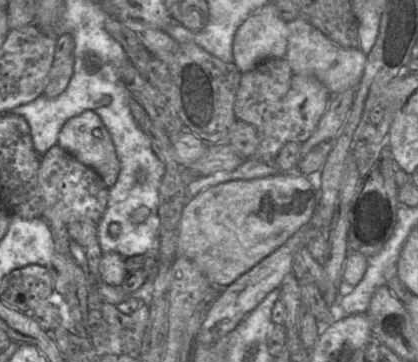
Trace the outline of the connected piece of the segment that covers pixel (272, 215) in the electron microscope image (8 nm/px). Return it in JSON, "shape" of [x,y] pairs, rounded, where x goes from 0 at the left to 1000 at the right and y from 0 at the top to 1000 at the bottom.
{"shape":[[[708,464],[687,478],[505,514],[443,561],[423,638],[421,704],[445,710],[469,729],[510,793],[545,793],[737,619],[756,569],[758,528],[749,492],[713,481]]]}

